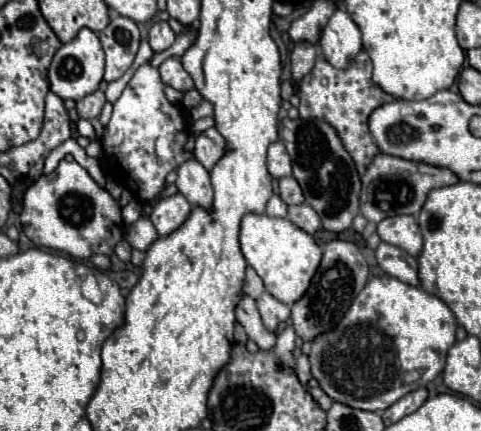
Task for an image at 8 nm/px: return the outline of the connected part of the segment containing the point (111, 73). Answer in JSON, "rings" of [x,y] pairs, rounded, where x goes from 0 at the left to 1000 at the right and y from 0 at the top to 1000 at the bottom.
{"rings":[[[235,37],[227,60],[206,74],[206,93],[218,121],[218,186],[235,190],[252,181],[281,139],[289,111],[289,65],[272,42]]]}

